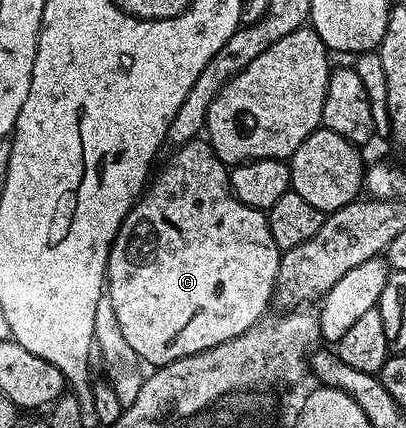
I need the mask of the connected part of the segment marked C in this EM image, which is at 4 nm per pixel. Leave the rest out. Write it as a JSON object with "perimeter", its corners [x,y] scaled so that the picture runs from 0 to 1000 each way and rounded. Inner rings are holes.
{"perimeter":[[[515,329],[458,332],[453,339],[436,343],[426,357],[429,362],[411,374],[409,390],[392,407],[387,400],[377,409],[365,442],[330,474],[330,484],[320,488],[310,512],[300,516],[300,528],[291,535],[291,549],[276,570],[266,617],[261,619],[266,694],[276,706],[281,729],[286,729],[296,769],[305,776],[318,811],[335,822],[335,832],[362,857],[369,853],[369,860],[411,855],[453,832],[473,832],[483,822],[520,818],[532,804],[542,804],[552,794],[571,794],[571,785],[591,785],[591,776],[621,766],[621,757],[631,757],[658,731],[660,717],[655,713],[667,713],[680,645],[697,598],[697,586],[687,584],[680,561],[670,561],[670,542],[655,500],[576,460],[567,444],[562,390],[557,381],[539,374],[534,355],[517,343]]]}

